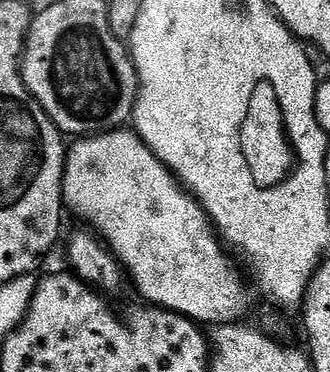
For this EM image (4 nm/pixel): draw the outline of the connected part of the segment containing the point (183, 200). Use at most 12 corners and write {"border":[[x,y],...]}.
{"border":[[131,128],[83,136],[63,205],[144,303],[196,324],[251,294],[210,216]]}

